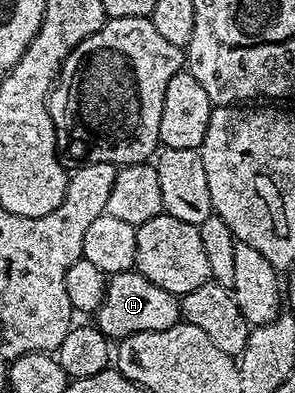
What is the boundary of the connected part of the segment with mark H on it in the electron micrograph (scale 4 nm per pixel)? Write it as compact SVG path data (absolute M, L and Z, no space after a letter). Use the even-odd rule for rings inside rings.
M136 269L114 275L106 282L103 305L95 312L95 326L110 341L120 341L135 333L171 329L179 322L182 322L180 298L167 289L159 289L159 285L147 281Z

